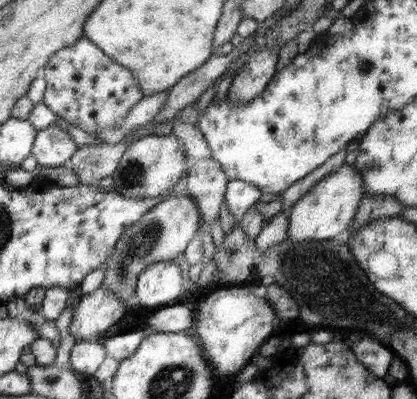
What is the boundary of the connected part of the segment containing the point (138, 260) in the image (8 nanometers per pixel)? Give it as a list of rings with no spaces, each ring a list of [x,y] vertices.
[[[189,194],[156,204],[138,223],[128,227],[115,244],[114,254],[103,266],[105,279],[100,288],[107,288],[111,294],[118,296],[121,299],[119,302],[125,302],[127,309],[136,306],[135,287],[142,270],[156,262],[176,261],[178,254],[185,253],[202,223],[198,205]]]

